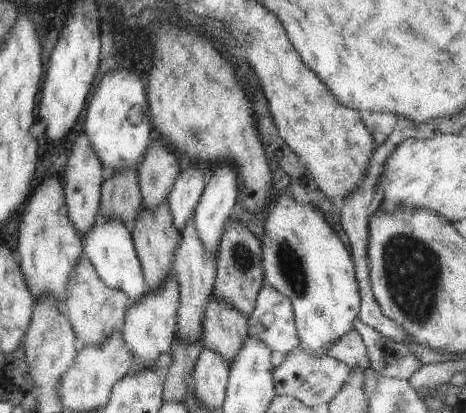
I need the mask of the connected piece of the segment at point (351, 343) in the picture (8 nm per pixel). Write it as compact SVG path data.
M354 329L344 337L340 337L338 341L334 341L332 345L328 345L326 354L345 363L351 370L354 367L360 367L362 370L369 367L368 351L366 351L360 333Z

